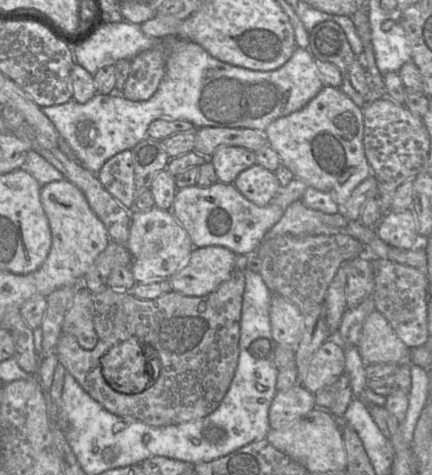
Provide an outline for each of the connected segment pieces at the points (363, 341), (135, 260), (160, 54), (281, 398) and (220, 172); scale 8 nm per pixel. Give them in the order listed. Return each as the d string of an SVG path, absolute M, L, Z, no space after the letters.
M377 310L364 321L356 347L365 364L401 364L408 359L410 351Z
M154 206L148 211L133 211L131 213L126 248L132 257L131 273L136 283L141 283L169 279L187 263L194 246L187 232L171 211L161 210Z
M163 42L133 58L123 97L132 101L150 99L165 76L166 61L167 48Z
M297 383L287 390L279 390L269 409L270 429L281 429L314 408L316 408L314 394L301 383Z
M223 146L210 157L219 182L233 184L236 177L244 170L256 164L256 153L244 147Z

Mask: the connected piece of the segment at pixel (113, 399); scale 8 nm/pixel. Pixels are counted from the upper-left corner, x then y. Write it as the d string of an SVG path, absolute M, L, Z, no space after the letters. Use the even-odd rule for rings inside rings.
M233 269L230 277L214 291L204 296L185 296L170 291L155 299L141 300L130 291L106 288L92 294L93 324L97 344L91 350L80 347L76 337L61 333L54 353L67 373L71 374L81 388L105 410L122 418L133 418L153 427L177 425L201 419L212 413L221 403L232 382L239 358L239 337L242 298L245 286L245 269ZM136 337L142 347L152 346L161 362L159 377L148 388L137 394L123 394L113 390L101 371L101 358L114 345Z

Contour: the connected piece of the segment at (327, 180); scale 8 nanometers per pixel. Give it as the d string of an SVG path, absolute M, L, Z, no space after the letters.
M324 85L302 109L280 117L265 130L281 164L308 187L328 192L342 208L357 185L370 175L363 146L364 121L359 108L340 88Z

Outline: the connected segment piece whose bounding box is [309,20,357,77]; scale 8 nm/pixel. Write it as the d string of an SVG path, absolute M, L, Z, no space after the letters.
M333 20L318 23L309 32L309 51L315 59L330 62L343 75L357 58L343 29Z

